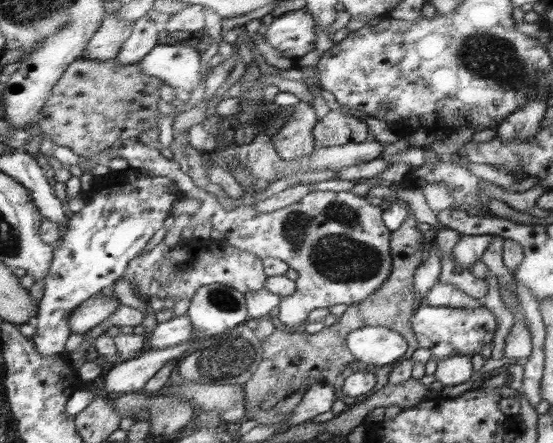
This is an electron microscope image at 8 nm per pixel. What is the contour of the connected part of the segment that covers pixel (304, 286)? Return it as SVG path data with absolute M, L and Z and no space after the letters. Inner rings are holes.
M183 178L181 186L187 197L197 198L202 202L201 207L191 216L189 225L198 226L202 221L209 219L211 229L220 231L225 242L232 247L252 253L263 261L267 258L280 259L298 273L299 277L295 281L296 293L282 299L278 306L280 308L278 319L288 331L303 330L308 315L314 309L330 308L340 304L350 306L364 302L370 295L380 290L392 274L393 255L390 255L391 247L388 247L388 241L391 241L390 230L386 223L382 223L380 206L372 205L372 201L368 203L367 197L360 197L350 190L340 192L312 190L292 205L270 213L258 212L255 204L249 206L240 204L236 209L227 211L214 194L196 186L191 178Z

